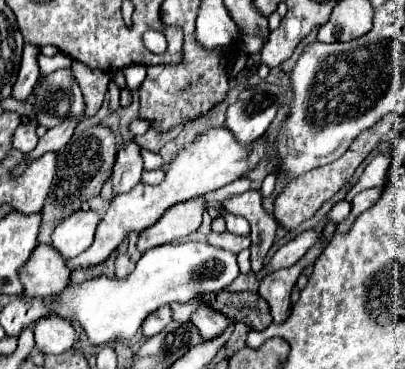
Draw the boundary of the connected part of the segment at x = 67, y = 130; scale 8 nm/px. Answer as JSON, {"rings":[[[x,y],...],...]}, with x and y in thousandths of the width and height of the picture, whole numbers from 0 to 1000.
{"rings":[[[163,320],[153,336],[123,347],[94,385],[94,396],[69,417],[69,428],[99,428],[109,412],[143,412],[153,396],[163,396],[163,385],[173,379],[173,369],[183,363],[183,347],[202,331],[202,320]]]}

